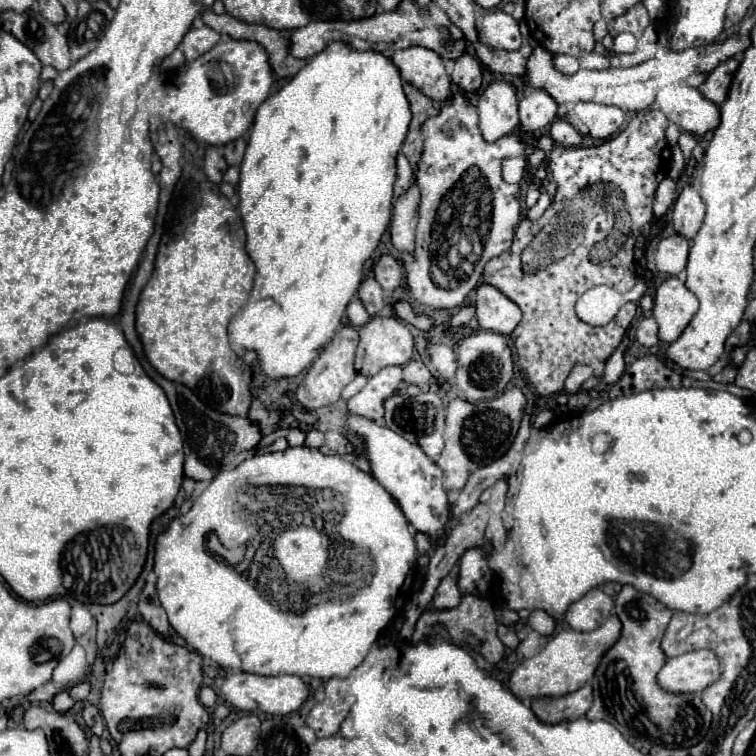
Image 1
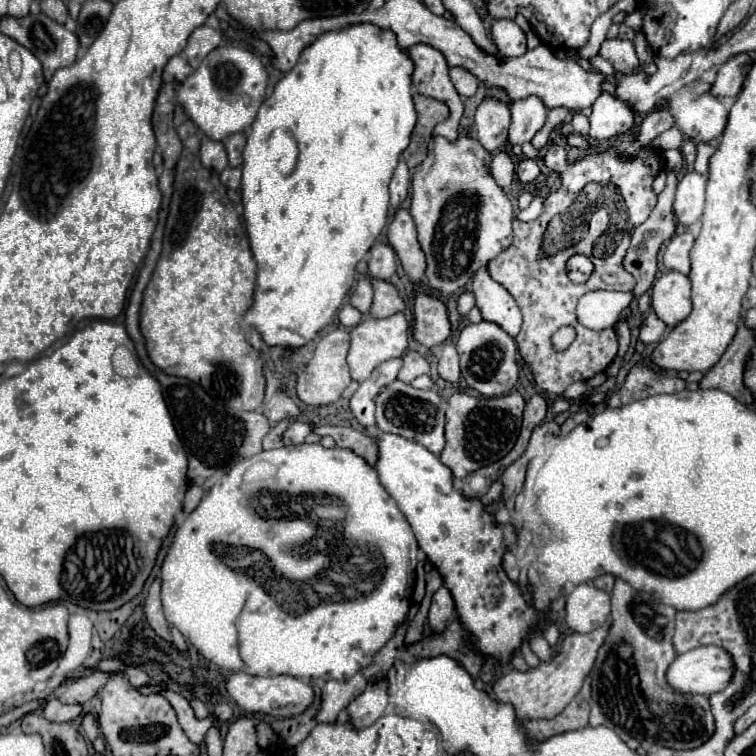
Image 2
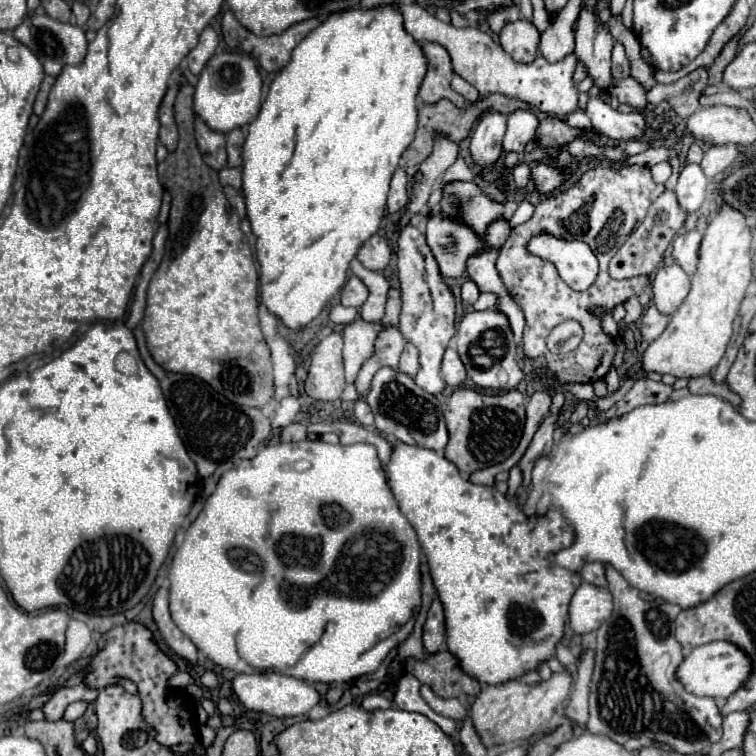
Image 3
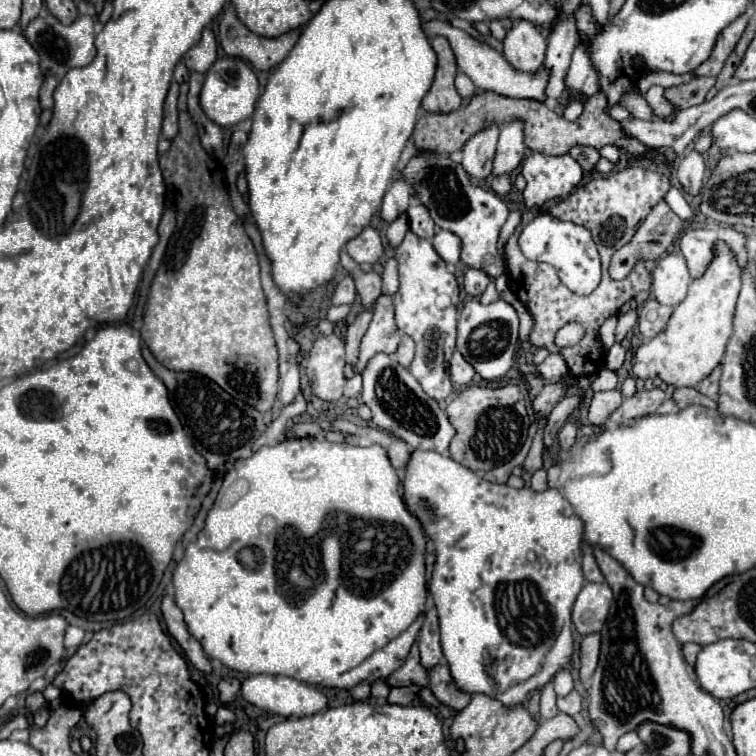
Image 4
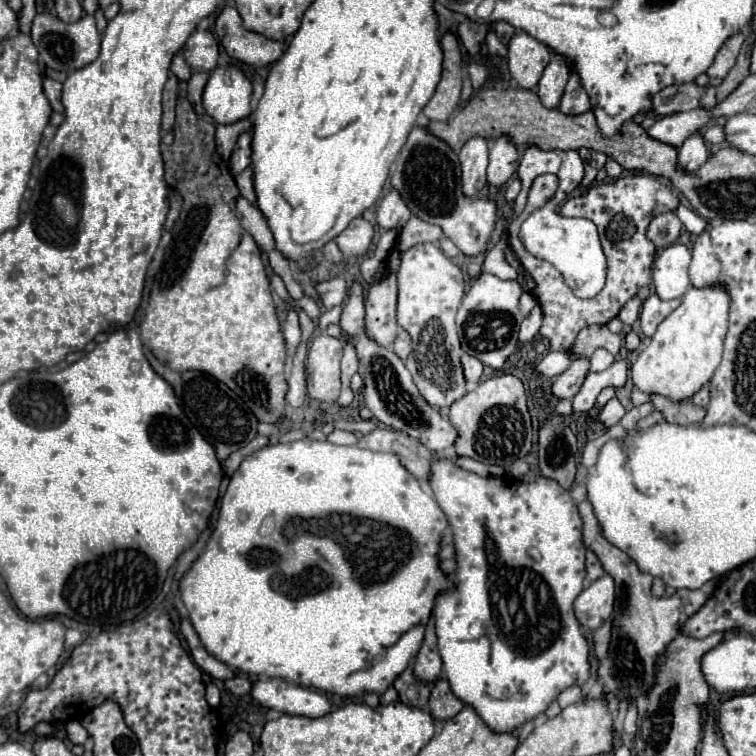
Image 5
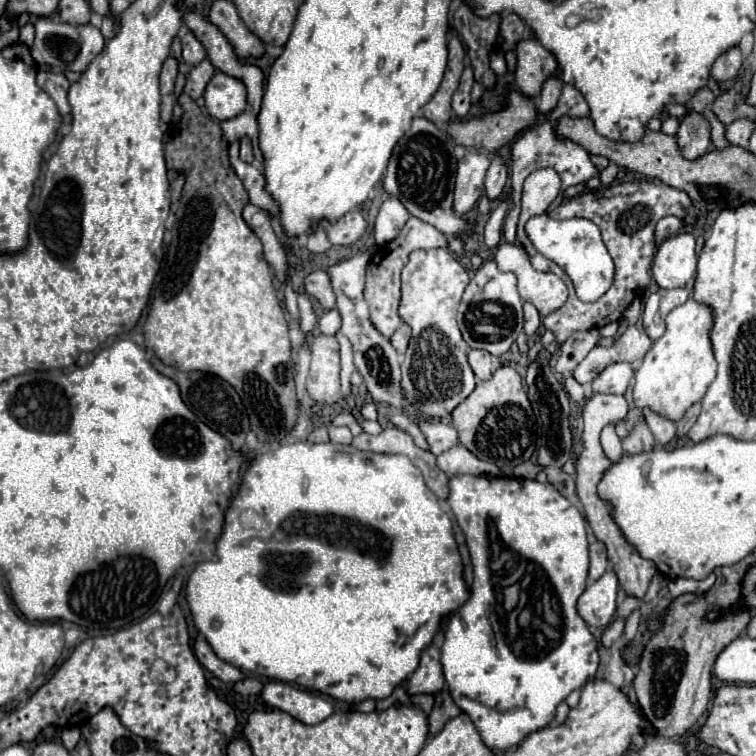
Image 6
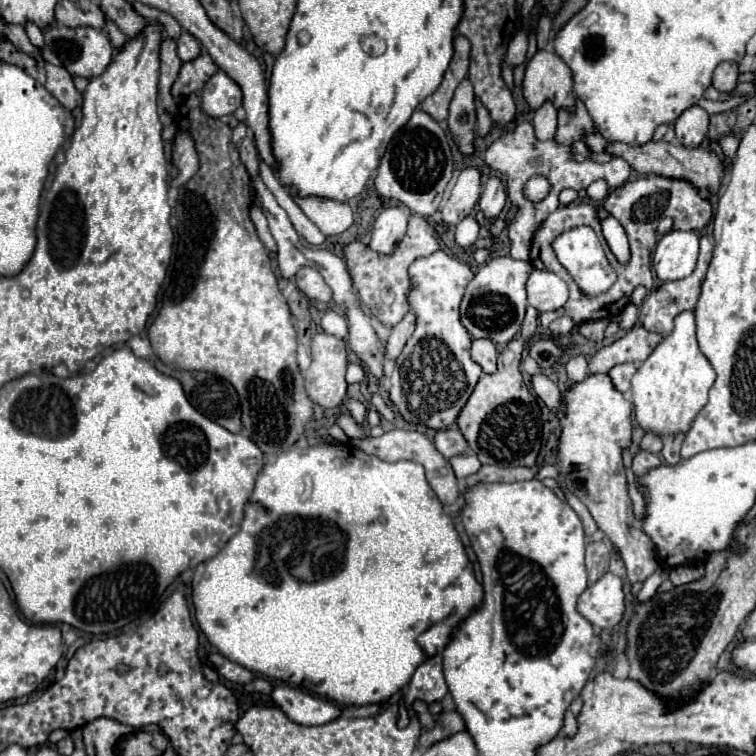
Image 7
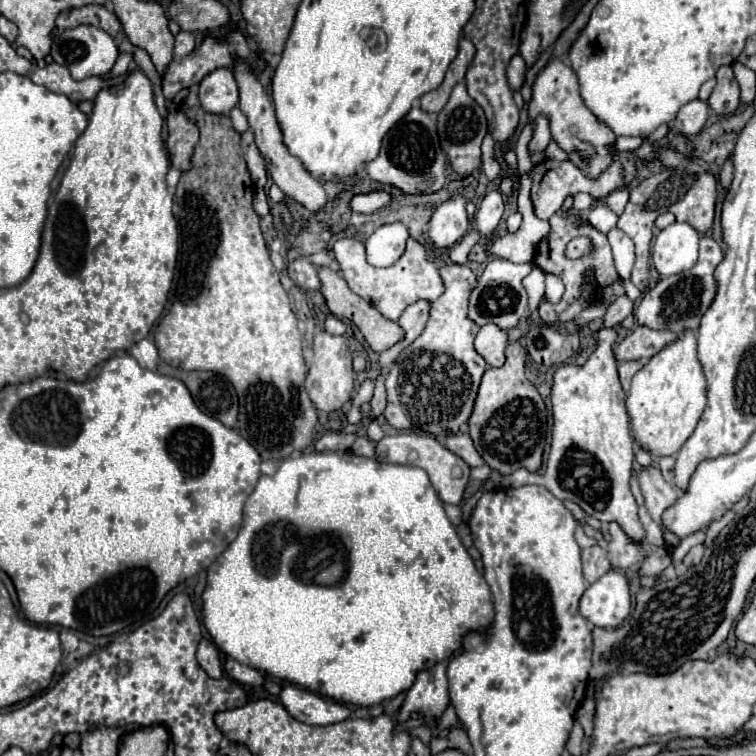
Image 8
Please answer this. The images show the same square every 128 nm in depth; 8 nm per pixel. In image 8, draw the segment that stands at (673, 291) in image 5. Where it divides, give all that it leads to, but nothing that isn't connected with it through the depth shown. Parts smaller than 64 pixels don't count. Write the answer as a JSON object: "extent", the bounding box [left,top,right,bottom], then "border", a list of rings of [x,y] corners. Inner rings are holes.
{"extent":[652,222,698,276],"border":[[[674,222],[660,230],[652,246],[652,262],[660,276],[678,274],[696,262],[698,232],[688,222]]]}

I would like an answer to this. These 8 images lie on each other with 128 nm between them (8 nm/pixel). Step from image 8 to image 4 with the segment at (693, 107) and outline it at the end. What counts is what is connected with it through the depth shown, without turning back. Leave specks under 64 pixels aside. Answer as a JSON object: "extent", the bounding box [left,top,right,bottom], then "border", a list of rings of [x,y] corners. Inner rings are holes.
{"extent":[678,150,706,194],"border":[[[690,150],[680,166],[678,166],[678,180],[680,184],[690,192],[690,194],[700,194],[700,188],[704,186],[704,176],[706,176],[706,164],[704,164],[704,156],[696,150]]]}

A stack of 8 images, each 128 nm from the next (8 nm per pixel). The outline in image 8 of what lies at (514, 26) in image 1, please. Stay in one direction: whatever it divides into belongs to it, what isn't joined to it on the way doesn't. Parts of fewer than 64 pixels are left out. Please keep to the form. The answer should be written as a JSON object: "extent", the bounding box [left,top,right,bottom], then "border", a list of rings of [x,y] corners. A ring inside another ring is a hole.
{"extent":[528,58,616,180],"border":[[[554,58],[538,74],[532,88],[532,102],[528,106],[528,112],[530,118],[544,116],[550,122],[554,142],[568,154],[568,160],[576,164],[576,168],[588,178],[596,180],[616,160],[616,154],[612,150],[616,142],[616,134],[612,134],[612,130],[584,106],[584,100],[580,98],[576,72],[570,66],[566,66],[562,60]]]}

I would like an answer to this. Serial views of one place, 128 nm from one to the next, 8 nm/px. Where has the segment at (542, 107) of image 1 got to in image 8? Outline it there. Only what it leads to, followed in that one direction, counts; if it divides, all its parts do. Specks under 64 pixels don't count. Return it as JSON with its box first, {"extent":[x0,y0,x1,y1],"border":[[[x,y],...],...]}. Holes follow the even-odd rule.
{"extent":[474,190,504,236],"border":[[[498,190],[494,192],[488,192],[484,196],[484,200],[480,202],[480,206],[476,208],[476,214],[474,214],[474,228],[480,232],[480,236],[490,236],[500,218],[504,214],[504,202],[502,202],[502,194]]]}

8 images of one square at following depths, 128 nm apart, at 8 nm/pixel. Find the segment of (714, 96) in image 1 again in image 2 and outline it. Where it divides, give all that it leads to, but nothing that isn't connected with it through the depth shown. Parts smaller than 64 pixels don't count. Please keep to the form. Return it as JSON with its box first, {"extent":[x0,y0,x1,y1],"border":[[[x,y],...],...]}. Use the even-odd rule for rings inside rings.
{"extent":[710,54,752,98],"border":[[[736,54],[728,62],[724,62],[718,70],[716,82],[712,84],[710,94],[716,98],[736,98],[744,86],[744,80],[748,76],[748,70],[752,68],[752,56],[750,54]]]}

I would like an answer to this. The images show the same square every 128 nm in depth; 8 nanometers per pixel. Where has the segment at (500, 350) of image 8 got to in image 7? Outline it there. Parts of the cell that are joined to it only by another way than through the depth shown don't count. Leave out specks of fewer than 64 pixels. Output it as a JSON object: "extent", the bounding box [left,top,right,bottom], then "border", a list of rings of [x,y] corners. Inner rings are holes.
{"extent":[472,338,498,374],"border":[[[478,338],[472,342],[472,358],[482,366],[482,370],[486,374],[496,372],[496,358],[498,358],[498,350],[496,344],[488,338]]]}

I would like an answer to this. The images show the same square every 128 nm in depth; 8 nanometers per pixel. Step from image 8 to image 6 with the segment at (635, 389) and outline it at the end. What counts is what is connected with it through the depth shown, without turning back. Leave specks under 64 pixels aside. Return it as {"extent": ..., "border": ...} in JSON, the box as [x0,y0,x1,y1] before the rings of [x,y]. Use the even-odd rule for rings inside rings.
{"extent":[634,298,716,422],"border":[[[690,298],[668,314],[666,324],[664,336],[652,344],[640,368],[636,370],[634,402],[640,410],[650,408],[660,416],[678,422],[692,404],[704,398],[708,386],[716,378],[716,360],[708,338],[712,312],[704,304],[698,304],[694,298]]]}

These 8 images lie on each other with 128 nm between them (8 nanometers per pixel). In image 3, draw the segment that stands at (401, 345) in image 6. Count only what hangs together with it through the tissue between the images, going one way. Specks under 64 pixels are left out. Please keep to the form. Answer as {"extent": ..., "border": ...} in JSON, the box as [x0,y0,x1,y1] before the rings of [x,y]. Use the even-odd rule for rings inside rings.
{"extent":[398,344,418,376],"border":[[[406,344],[404,350],[402,350],[402,356],[400,356],[400,364],[398,364],[398,370],[408,374],[408,376],[414,376],[416,370],[418,370],[418,350],[414,344]]]}

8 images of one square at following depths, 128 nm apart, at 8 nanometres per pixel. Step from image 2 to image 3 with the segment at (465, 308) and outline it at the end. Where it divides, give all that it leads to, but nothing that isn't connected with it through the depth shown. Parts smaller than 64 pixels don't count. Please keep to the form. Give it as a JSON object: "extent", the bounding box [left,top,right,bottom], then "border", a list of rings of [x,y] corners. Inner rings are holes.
{"extent":[462,278,480,304],"border":[[[470,278],[462,284],[462,302],[464,304],[474,304],[476,300],[478,300],[478,296],[480,296],[480,290],[478,290],[478,286],[476,286],[476,282],[472,282]]]}

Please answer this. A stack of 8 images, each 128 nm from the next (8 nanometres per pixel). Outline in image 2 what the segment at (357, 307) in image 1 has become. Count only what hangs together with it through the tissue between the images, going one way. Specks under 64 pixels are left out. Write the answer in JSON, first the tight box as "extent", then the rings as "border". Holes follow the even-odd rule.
{"extent":[338,304,362,328],"border":[[[344,304],[344,306],[340,308],[340,312],[338,312],[338,320],[340,320],[340,324],[342,324],[344,328],[352,328],[352,326],[356,326],[356,324],[362,320],[362,314],[360,314],[354,306]]]}

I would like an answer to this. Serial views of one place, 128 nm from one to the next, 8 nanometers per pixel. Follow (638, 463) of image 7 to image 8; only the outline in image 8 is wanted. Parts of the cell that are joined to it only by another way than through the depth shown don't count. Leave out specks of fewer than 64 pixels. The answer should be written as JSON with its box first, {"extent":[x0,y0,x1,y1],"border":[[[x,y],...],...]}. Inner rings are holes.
{"extent":[638,466,682,524],"border":[[[656,466],[642,468],[638,482],[640,482],[642,494],[644,494],[644,504],[652,516],[652,520],[656,524],[662,524],[664,510],[674,506],[678,502],[678,498],[682,496],[682,492],[678,488],[674,488],[672,484],[664,482],[664,478]]]}

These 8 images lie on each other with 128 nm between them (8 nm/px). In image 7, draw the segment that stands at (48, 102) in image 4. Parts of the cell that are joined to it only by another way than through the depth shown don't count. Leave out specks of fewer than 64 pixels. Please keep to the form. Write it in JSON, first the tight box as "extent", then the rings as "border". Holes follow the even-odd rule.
{"extent":[34,62,82,110],"border":[[[38,62],[38,74],[34,76],[66,110],[74,110],[82,104],[82,92],[76,90],[72,76],[62,66],[52,66],[50,62]]]}

